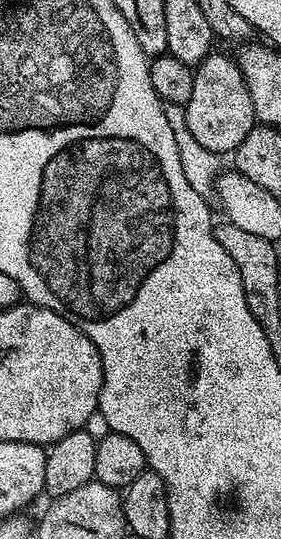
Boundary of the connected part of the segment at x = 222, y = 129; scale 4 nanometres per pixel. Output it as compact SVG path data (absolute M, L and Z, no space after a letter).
M219 51L211 52L209 57L194 69L194 82L192 83L192 99L186 104L188 129L193 138L208 151L219 155L233 154L244 143L244 139L254 130L254 108L252 107L252 95L248 95L248 87L244 83L244 77L238 67L237 60L233 56L225 57Z

